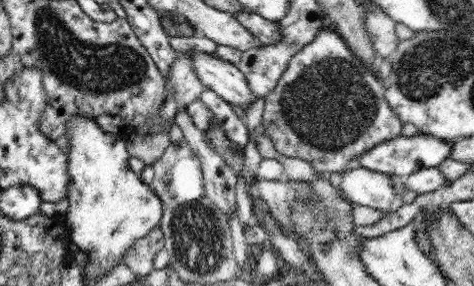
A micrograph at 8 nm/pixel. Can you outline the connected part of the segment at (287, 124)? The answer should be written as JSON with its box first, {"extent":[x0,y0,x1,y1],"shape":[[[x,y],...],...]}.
{"extent":[264,26,403,176],"shape":[[[329,26],[321,30],[311,44],[305,45],[294,54],[277,86],[264,96],[264,133],[272,140],[277,152],[311,163],[323,176],[345,174],[350,167],[357,165],[357,160],[361,159],[366,151],[400,135],[403,122],[393,112],[384,94],[380,79],[375,78],[366,66],[360,64],[345,46],[340,35]]]}

